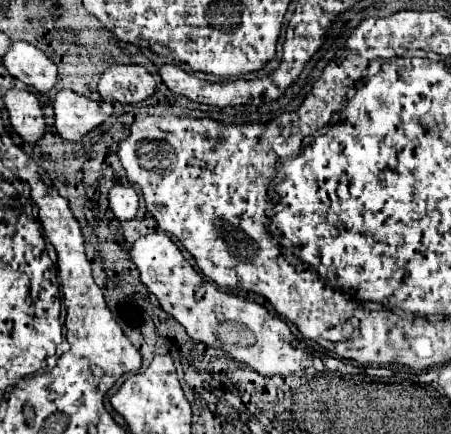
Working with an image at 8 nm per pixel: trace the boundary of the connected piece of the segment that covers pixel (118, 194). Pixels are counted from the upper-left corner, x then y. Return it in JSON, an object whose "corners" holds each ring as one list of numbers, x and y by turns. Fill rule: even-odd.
{"corners":[[115,185,109,193,109,203,113,213,117,215,119,221,127,221,133,219,137,213,137,205,139,205,139,197,135,193,133,187,125,187,125,185]]}

